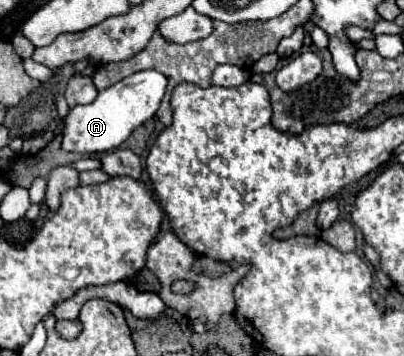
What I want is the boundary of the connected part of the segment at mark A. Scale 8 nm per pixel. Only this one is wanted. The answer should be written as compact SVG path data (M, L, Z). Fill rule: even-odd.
M143 70L101 90L95 102L71 108L67 118L63 120L63 130L61 130L63 150L91 154L91 152L109 152L119 148L119 144L123 144L137 126L141 126L145 120L155 116L163 100L165 88L167 88L165 74L157 70Z

